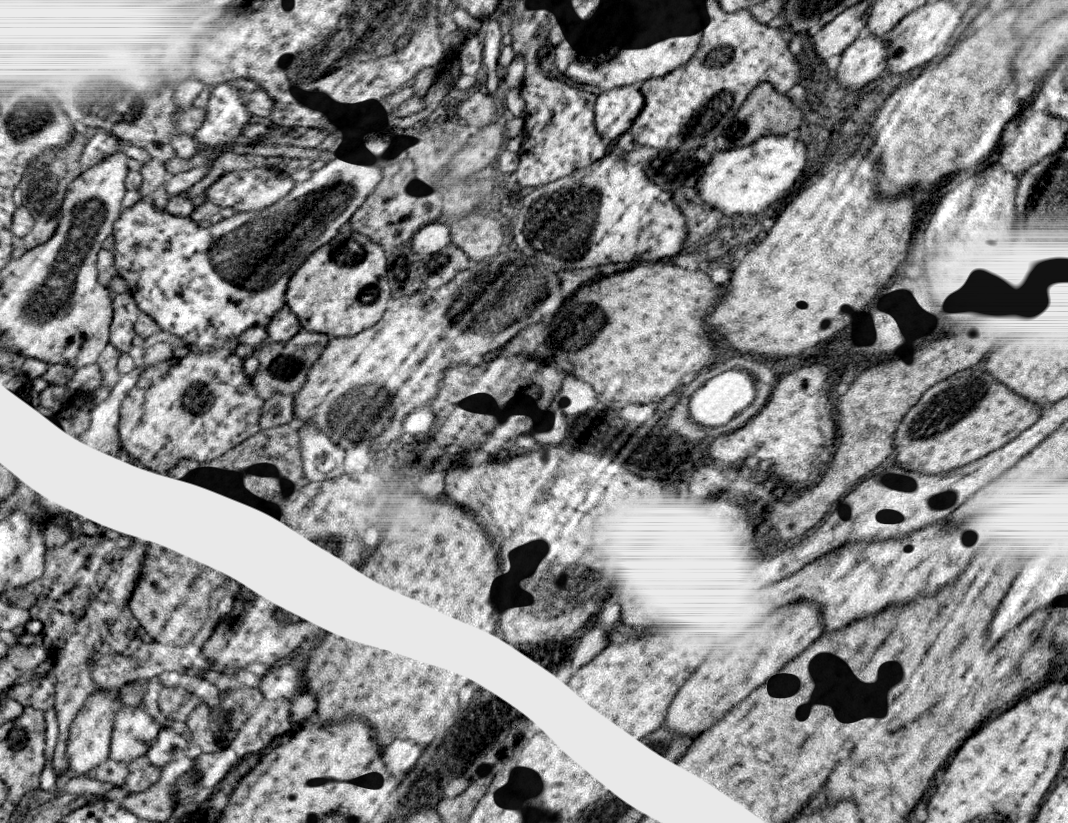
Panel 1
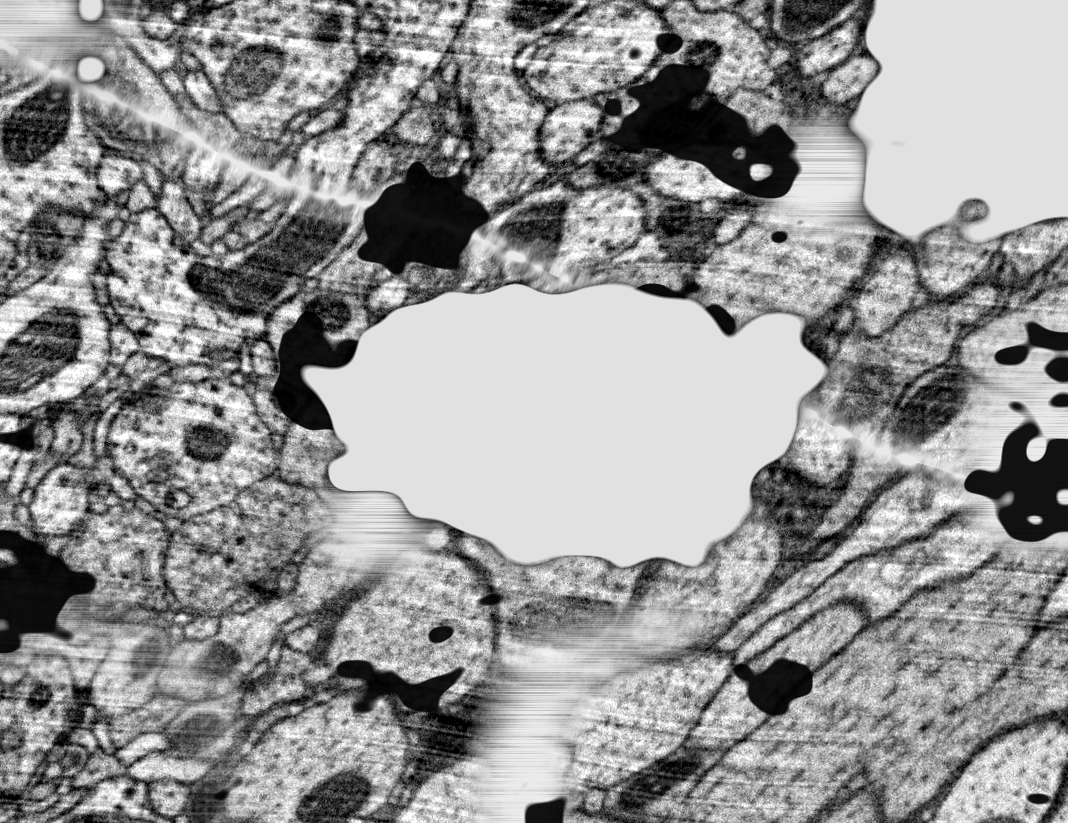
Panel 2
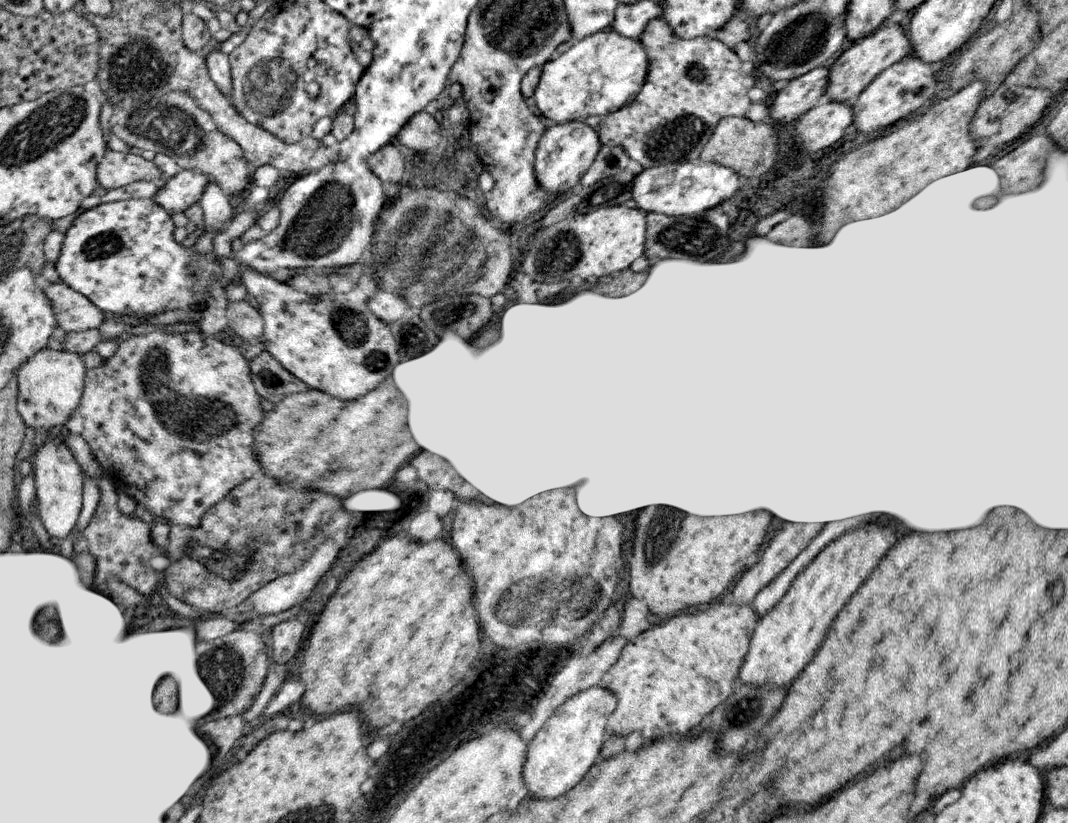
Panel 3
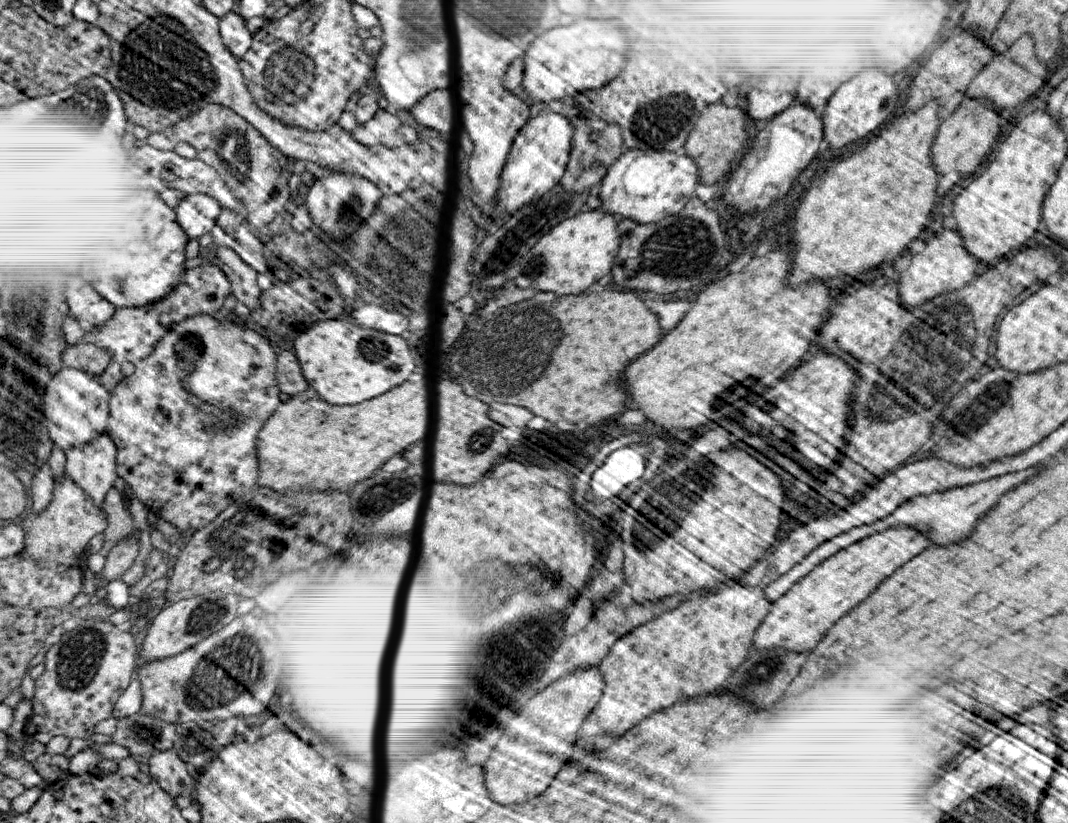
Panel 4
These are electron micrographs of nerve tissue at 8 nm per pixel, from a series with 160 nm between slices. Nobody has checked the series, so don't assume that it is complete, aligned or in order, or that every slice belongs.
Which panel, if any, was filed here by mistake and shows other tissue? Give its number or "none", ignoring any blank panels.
none

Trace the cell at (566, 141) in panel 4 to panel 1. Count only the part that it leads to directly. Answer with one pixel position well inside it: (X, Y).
(615, 112)

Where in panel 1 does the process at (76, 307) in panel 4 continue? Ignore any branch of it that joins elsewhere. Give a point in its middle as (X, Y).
(125, 307)

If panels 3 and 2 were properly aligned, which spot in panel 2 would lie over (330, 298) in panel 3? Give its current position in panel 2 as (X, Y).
(319, 306)

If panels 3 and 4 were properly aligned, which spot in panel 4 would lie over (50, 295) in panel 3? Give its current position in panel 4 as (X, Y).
(75, 305)

